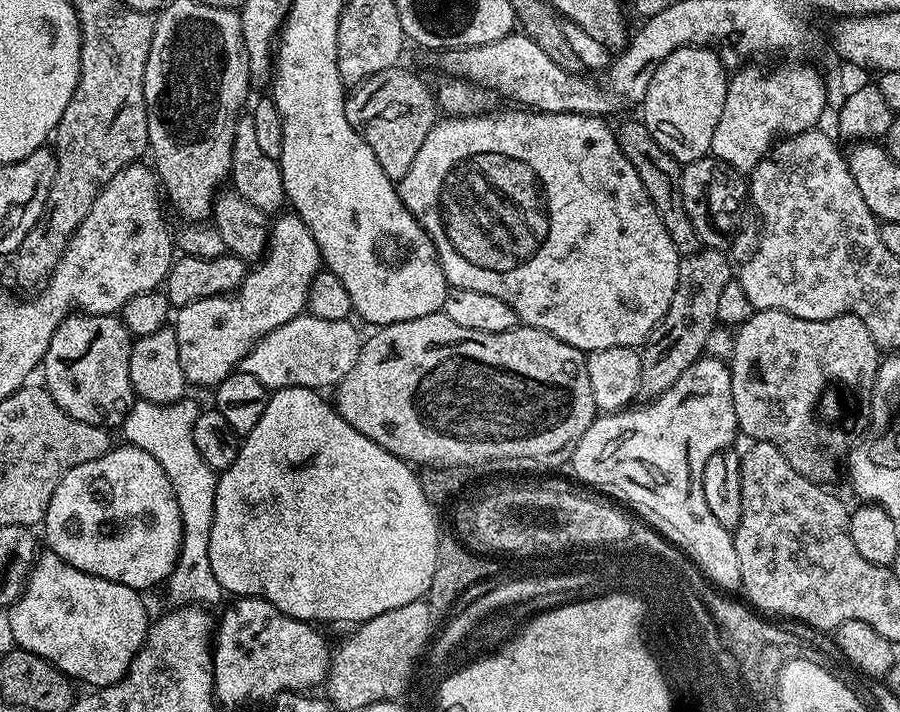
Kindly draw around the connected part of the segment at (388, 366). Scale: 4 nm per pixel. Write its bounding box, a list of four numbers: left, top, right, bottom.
[334,310,598,469]

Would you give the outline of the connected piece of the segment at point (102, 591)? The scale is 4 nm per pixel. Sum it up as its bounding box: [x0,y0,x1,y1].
[7,551,150,689]

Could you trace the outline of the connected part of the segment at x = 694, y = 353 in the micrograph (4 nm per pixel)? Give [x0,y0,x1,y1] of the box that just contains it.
[640,246,734,398]

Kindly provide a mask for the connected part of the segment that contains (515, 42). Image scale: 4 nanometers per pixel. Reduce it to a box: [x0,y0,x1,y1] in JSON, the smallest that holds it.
[440,34,600,116]

